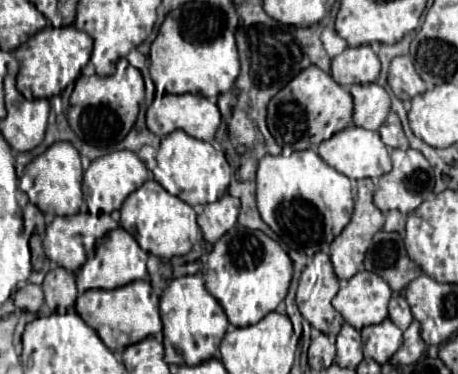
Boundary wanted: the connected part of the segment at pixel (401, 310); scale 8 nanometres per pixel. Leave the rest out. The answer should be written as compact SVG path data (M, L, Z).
M394 295L390 299L390 305L388 305L388 317L390 321L398 327L398 329L408 329L408 325L412 323L412 311L410 311L410 305L406 303L406 299L402 295Z

